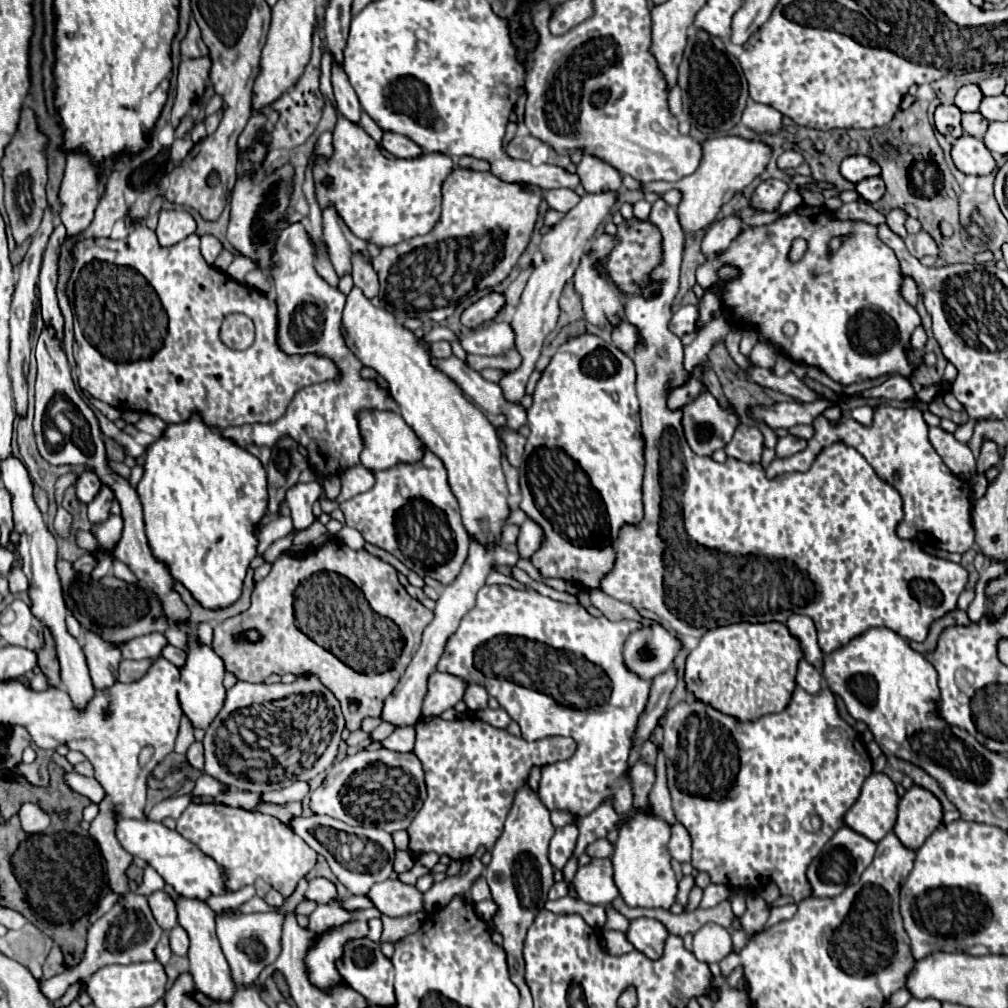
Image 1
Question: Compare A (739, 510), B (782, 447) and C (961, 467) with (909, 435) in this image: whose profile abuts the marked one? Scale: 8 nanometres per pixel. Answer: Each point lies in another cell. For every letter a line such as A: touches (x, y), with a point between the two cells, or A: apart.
A: touches (875, 473)
B: touches (794, 453)
C: touches (947, 465)

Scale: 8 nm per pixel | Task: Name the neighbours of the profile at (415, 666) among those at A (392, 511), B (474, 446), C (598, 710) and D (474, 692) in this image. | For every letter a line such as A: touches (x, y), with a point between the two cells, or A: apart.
A: touches (461, 566)
B: touches (485, 545)
C: touches (457, 627)
D: apart

